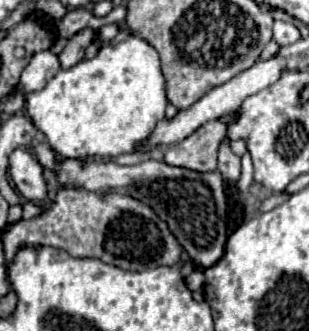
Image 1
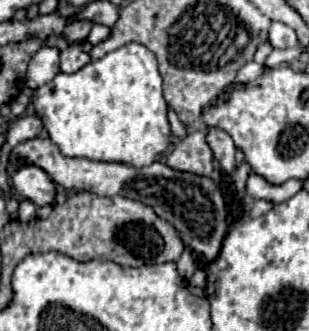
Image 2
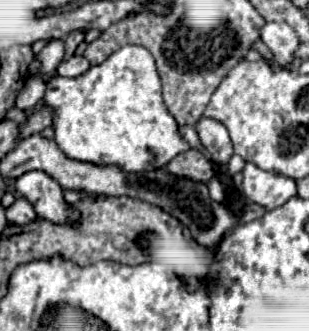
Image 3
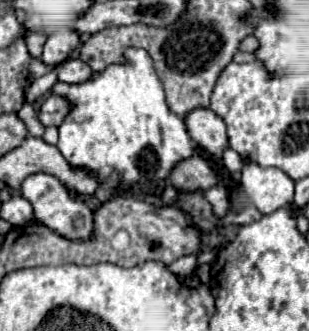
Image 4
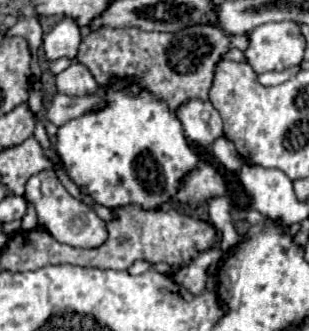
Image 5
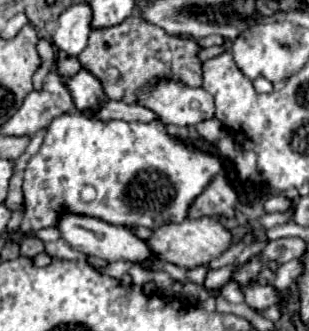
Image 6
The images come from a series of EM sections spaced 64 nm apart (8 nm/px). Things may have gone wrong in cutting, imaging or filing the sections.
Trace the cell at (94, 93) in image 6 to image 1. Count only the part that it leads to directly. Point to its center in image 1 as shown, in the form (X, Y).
(76, 49)

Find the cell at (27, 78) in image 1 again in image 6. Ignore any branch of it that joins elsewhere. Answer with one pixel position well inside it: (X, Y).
(72, 37)

